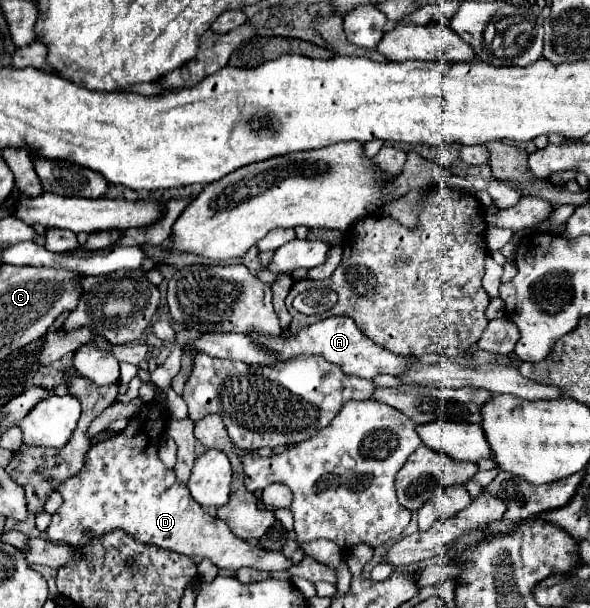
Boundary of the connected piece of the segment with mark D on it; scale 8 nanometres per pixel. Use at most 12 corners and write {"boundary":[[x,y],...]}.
{"boundary":[[144,403],[54,487],[48,539],[114,529],[220,569],[268,573],[284,553],[234,537],[158,459]]}

